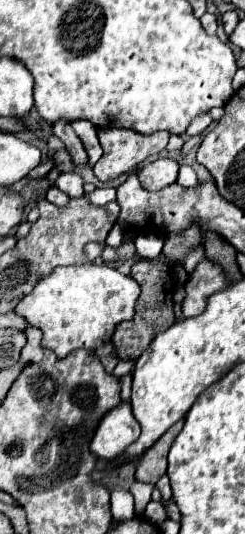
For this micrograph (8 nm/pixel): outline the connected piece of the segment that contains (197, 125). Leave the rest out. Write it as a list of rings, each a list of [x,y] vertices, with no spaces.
[[[199,114],[191,124],[189,124],[189,128],[187,128],[187,134],[189,136],[195,136],[195,134],[201,134],[207,126],[211,126],[211,122],[213,122],[213,118],[209,116],[209,114]]]

